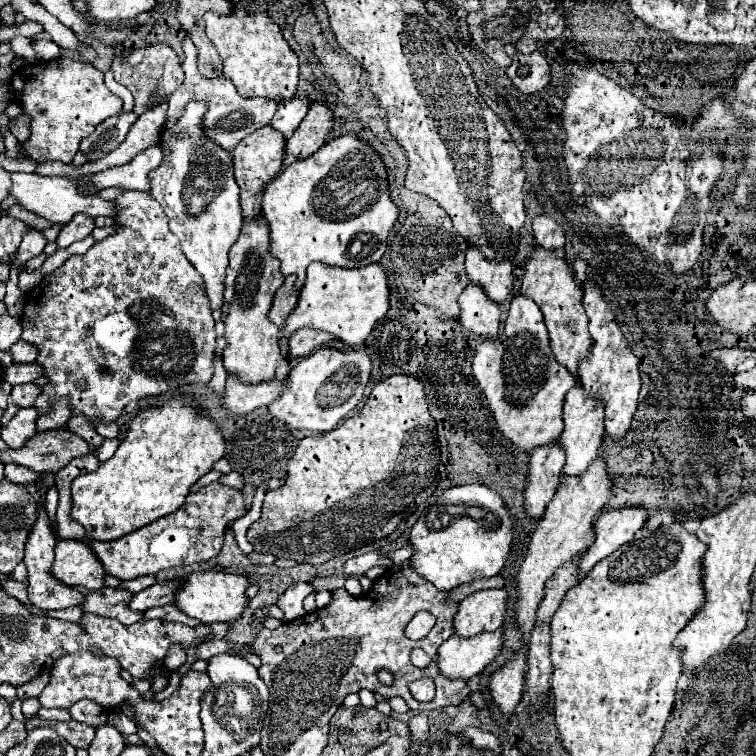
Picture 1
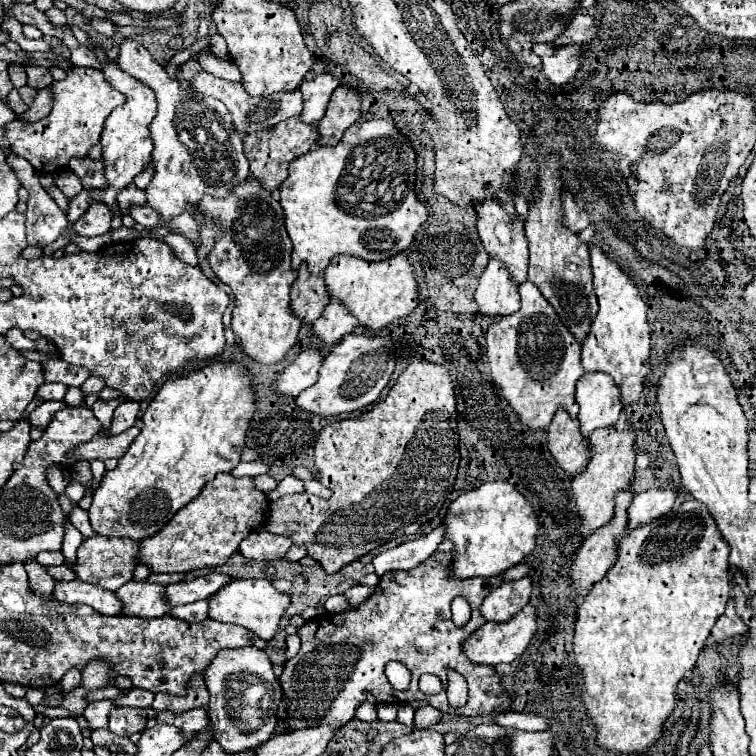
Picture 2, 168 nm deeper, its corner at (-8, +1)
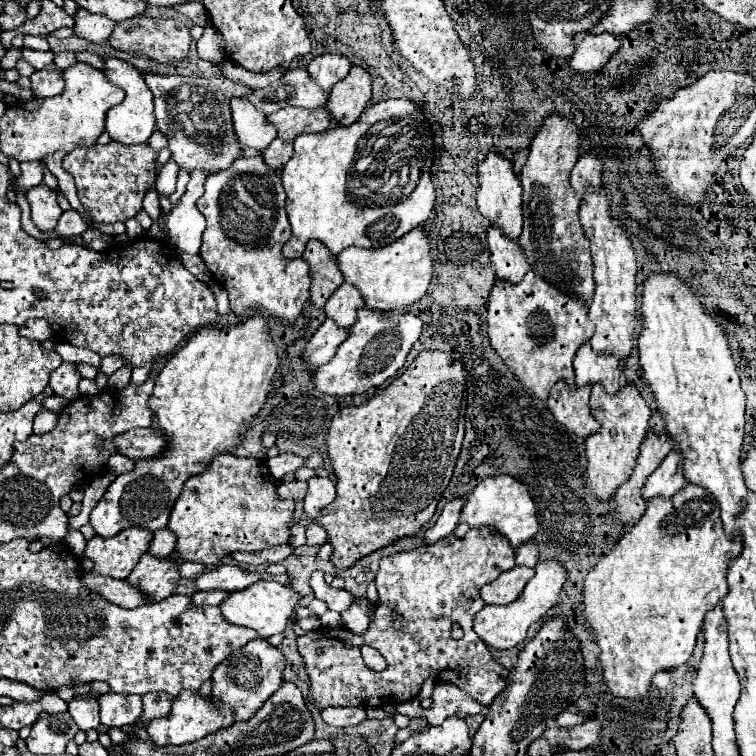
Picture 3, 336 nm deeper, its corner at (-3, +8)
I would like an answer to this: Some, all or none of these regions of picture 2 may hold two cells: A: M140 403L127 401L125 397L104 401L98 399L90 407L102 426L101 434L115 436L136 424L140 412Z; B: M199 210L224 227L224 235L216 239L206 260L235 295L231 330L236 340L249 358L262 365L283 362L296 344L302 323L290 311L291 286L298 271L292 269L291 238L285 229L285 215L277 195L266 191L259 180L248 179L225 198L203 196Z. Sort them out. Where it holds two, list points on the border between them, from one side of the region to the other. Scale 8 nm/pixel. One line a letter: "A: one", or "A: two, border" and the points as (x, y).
A: two, border (126, 401), (123, 400), (113, 410), (112, 420), (105, 434)
B: one

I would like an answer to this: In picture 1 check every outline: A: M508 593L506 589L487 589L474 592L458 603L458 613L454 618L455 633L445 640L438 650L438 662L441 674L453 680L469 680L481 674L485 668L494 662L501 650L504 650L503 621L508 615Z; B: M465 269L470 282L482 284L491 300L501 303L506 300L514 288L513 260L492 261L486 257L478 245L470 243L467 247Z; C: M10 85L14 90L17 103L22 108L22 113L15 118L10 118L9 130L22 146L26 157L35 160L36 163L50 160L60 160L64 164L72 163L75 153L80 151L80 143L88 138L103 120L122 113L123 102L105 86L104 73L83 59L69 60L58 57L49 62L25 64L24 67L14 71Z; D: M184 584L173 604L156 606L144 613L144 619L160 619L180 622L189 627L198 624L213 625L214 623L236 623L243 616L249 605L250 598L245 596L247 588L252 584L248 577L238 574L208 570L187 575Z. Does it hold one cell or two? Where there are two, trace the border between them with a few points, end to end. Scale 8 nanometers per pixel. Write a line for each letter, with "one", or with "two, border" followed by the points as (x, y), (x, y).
A: two, border (501, 629), (481, 631), (469, 637), (453, 635)
B: one
C: two, border (22, 113), (25, 113), (30, 118), (30, 123), (29, 135), (20, 143)
D: two, border (174, 602), (180, 609), (199, 623)

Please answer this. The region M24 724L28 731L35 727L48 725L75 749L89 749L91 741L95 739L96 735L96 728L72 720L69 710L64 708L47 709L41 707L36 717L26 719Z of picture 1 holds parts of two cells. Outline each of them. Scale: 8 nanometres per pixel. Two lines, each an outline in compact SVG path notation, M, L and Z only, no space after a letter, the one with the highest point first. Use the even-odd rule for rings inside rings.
M41 707L36 717L41 720L56 720L57 722L65 722L71 719L69 710L64 708L47 709Z
M34 717L26 719L24 724L28 731L35 727L48 725L50 728L55 729L55 732L65 738L75 749L89 749L91 741L95 739L96 735L96 728L72 719L65 722L57 722L56 720L41 720L38 717Z

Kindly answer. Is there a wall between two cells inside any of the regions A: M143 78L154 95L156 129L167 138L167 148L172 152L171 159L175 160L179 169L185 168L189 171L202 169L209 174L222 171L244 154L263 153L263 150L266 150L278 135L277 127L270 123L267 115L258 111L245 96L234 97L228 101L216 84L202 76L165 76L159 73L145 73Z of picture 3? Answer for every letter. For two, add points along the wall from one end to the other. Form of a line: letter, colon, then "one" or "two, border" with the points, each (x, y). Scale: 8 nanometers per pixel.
A: two, border (229, 101), (232, 129), (236, 136), (237, 144), (244, 153)

